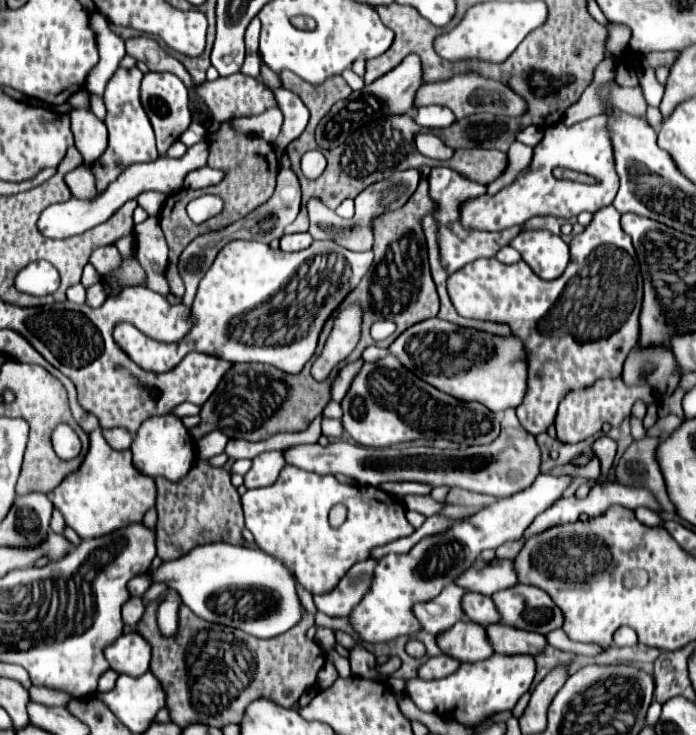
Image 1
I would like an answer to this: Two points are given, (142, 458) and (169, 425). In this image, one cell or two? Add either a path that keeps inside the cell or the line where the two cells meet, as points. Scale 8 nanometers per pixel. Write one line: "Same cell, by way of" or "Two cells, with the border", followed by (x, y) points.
Same cell, by way of (161, 444)

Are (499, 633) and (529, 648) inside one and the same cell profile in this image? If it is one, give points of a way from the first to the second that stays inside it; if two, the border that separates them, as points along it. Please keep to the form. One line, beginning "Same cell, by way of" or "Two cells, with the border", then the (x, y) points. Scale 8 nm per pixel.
Same cell, by way of (514, 637)

